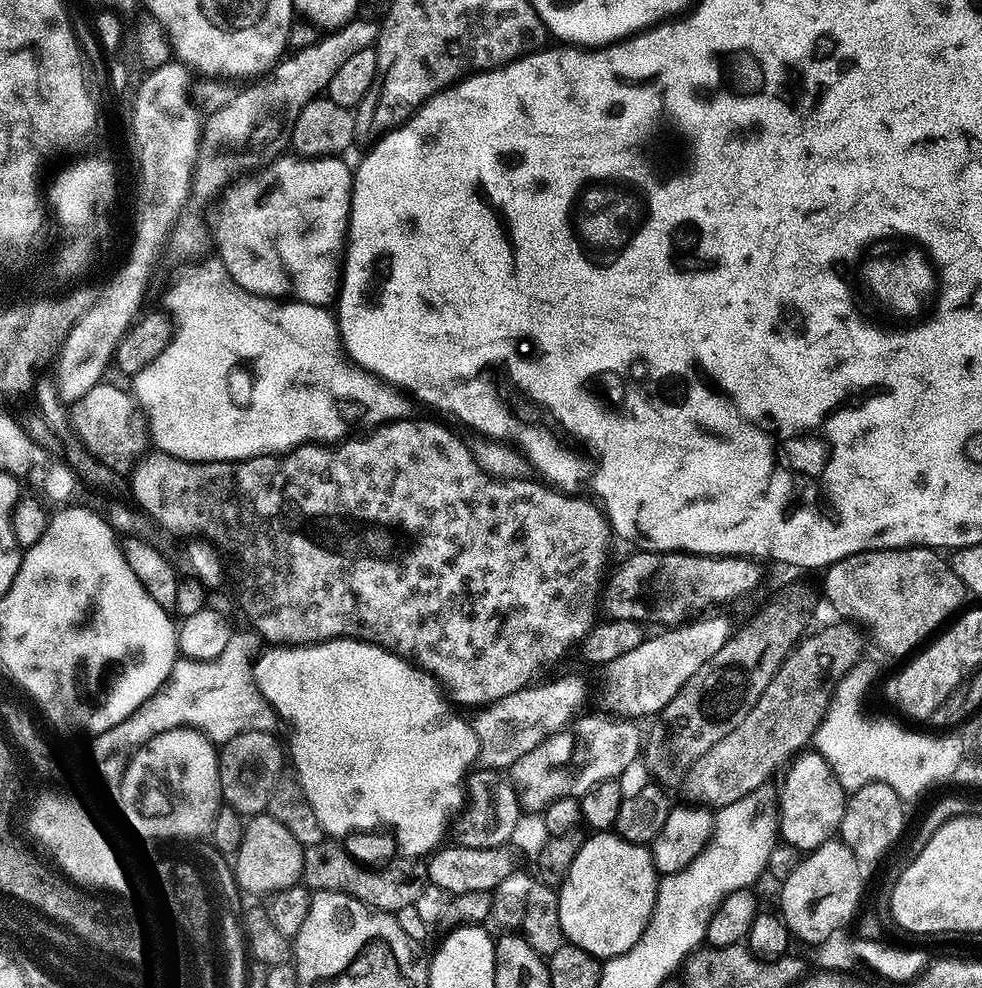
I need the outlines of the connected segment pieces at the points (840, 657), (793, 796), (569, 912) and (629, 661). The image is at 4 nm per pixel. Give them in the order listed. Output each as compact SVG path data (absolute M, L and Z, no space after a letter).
M836 623L840 624L828 624L825 628L818 629L813 636L805 635L782 662L778 674L770 678L770 686L762 690L762 698L754 702L754 710L746 714L742 726L738 726L738 730L730 730L730 734L726 734L722 742L718 742L702 758L698 758L698 762L692 764L682 785L682 791L688 795L685 797L689 801L703 804L713 810L730 806L746 798L751 792L760 792L763 784L776 771L779 773L797 753L809 747L816 731L820 729L820 724L828 715L828 707L836 688L845 676L861 663L860 655L864 652L865 633L855 623Z
M815 750L801 751L787 765L783 776L780 804L778 800L779 839L792 848L800 849L801 853L813 852L839 833L846 789L840 785L840 778L834 774L828 759Z
M612 830L589 835L558 888L558 918L565 941L604 962L626 954L650 922L659 885L652 853L645 845L626 842Z
M704 614L691 622L669 627L661 631L664 632L661 636L649 635L634 650L616 660L616 674L608 688L611 711L626 718L655 717L660 713L674 694L678 694L678 690L682 690L682 686L686 686L686 682L690 682L690 678L694 678L694 674L698 674L733 636L731 622L724 616L712 615L716 614Z

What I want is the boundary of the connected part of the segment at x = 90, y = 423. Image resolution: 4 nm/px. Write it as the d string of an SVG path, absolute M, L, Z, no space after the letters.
M102 382L94 386L90 394L82 394L82 398L74 401L70 408L72 429L94 458L100 459L115 474L128 474L145 459L149 451L148 418L129 389L127 392L116 384L108 383Z

